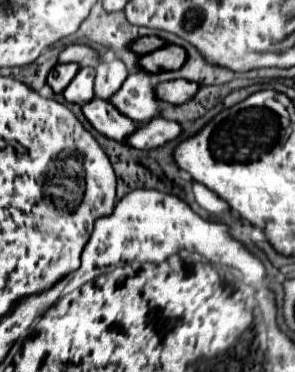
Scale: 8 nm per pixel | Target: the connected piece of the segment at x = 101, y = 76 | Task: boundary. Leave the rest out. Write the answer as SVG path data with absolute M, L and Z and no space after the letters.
M105 59L97 67L95 75L95 97L109 99L127 79L127 67L119 59Z

